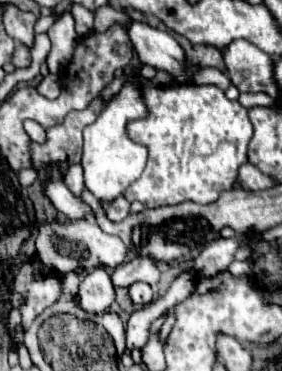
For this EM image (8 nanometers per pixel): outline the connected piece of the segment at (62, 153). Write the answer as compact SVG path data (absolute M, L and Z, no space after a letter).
M96 98L86 110L72 110L62 124L52 126L46 134L48 140L44 144L32 142L32 162L34 170L40 176L40 182L44 184L44 166L46 162L58 162L62 166L62 172L70 164L78 164L82 156L82 130L92 124L98 114L102 112L104 102L102 98Z

